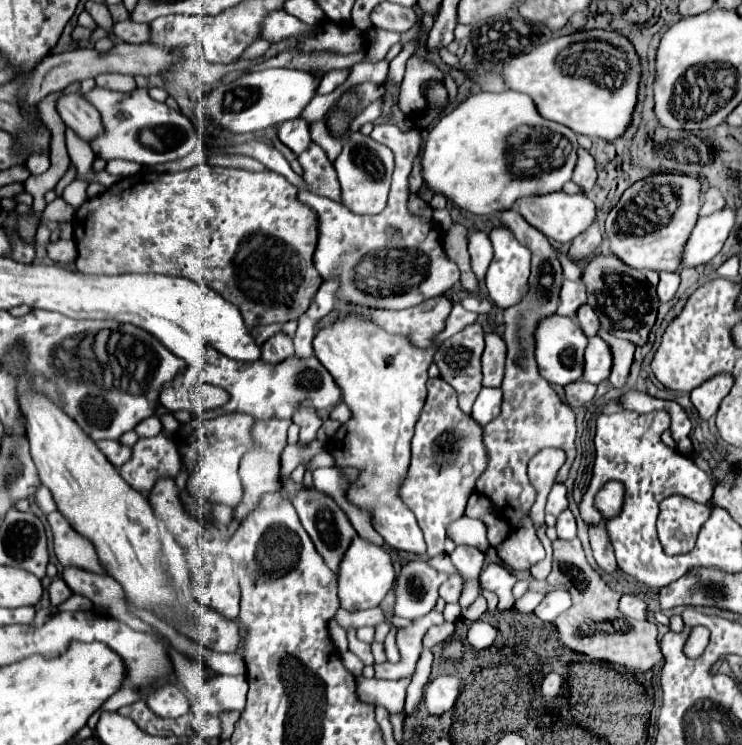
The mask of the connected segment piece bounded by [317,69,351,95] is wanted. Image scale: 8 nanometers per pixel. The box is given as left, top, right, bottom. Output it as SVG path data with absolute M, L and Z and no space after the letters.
M331 69L323 75L321 79L321 87L317 89L319 95L325 95L325 93L331 93L333 89L337 89L341 83L345 83L351 75L351 69Z

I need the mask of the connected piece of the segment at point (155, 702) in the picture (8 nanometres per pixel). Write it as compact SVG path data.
M171 683L169 687L161 687L161 691L155 691L153 695L149 695L147 705L159 717L181 717L189 713L189 701Z

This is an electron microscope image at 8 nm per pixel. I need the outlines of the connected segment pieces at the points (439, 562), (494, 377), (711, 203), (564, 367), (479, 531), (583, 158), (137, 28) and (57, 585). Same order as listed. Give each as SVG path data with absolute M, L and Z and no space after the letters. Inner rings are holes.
M437 555L433 559L429 559L429 563L433 567L437 567L437 571L445 571L445 573L459 573L457 567L451 563L451 559L447 555Z
M495 333L485 335L485 351L483 351L483 387L499 387L505 375L505 341Z
M711 189L711 191L707 191L705 197L703 197L703 201L705 201L705 203L703 203L701 215L709 215L709 213L713 213L713 211L725 207L725 197L721 195L719 189Z
M553 313L543 317L535 329L535 359L539 365L539 373L553 385L567 385L571 381L581 379L583 371L583 351L587 347L587 337L583 335L579 323L571 317Z
M467 515L449 523L447 537L455 545L469 545L469 547L475 547L483 553L491 547L489 539L487 539L487 527L479 519L471 519Z
M579 147L579 159L575 165L575 173L573 173L573 181L577 185L581 185L587 191L593 189L595 181L597 181L597 167L595 167L595 159L591 157L591 153L583 147Z
M131 19L127 21L121 21L121 23L115 23L113 25L113 33L119 41L125 41L125 43L145 43L147 37L149 37L149 25L141 25L141 23L135 23Z
M55 577L49 585L49 597L51 597L51 605L57 607L59 603L63 603L65 599L69 599L73 593L71 589L67 587L67 583L61 579L61 577Z

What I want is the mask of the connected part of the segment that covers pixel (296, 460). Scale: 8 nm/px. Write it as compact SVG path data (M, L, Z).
M313 441L309 447L301 447L299 443L293 445L293 447L285 447L283 453L281 453L281 473L283 475L291 475L291 471L301 465L301 463L307 463L313 455L317 455L321 451L321 443L319 441Z

